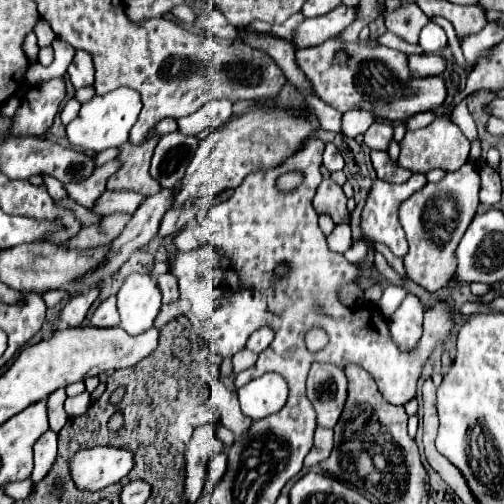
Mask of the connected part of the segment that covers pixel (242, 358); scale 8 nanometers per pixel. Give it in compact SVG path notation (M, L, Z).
M242 349L242 351L238 351L238 353L232 357L234 373L238 375L240 371L244 371L244 369L252 367L252 365L256 363L256 359L258 359L258 355L256 355L256 353L252 353L252 351L248 351L248 349Z

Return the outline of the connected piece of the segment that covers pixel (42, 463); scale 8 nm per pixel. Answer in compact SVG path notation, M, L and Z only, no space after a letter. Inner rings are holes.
M48 429L36 443L34 443L34 471L32 483L38 483L52 467L58 451L58 433Z

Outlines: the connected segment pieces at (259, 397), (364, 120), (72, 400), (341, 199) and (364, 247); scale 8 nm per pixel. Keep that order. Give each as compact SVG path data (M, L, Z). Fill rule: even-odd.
M264 373L262 377L248 381L238 389L242 411L256 419L264 419L278 413L288 399L288 385L280 373Z
M352 109L350 113L342 115L342 133L346 137L356 137L366 133L366 129L374 123L374 115L366 113L364 109Z
M84 391L84 393L76 395L76 397L68 397L66 403L64 403L64 409L66 409L66 413L70 417L84 415L88 411L88 407L90 407L90 393L88 391Z
M324 178L320 183L316 197L314 197L314 207L318 213L330 213L334 223L348 219L346 195L342 187L334 183L331 178Z
M358 239L350 245L350 249L344 253L344 257L352 263L362 263L370 251L372 251L372 245L366 239Z

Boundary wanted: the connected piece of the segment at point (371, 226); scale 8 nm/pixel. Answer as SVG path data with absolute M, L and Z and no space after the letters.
M414 173L406 183L400 183L400 185L392 185L388 181L382 181L382 179L376 179L368 191L368 197L366 197L366 205L362 209L362 215L360 215L360 229L362 233L374 241L374 243L384 243L390 247L390 251L397 257L404 257L408 253L408 241L406 241L406 235L404 235L404 229L398 221L398 201L404 201L406 197L410 197L414 191L422 189L426 185L426 175L424 173Z

